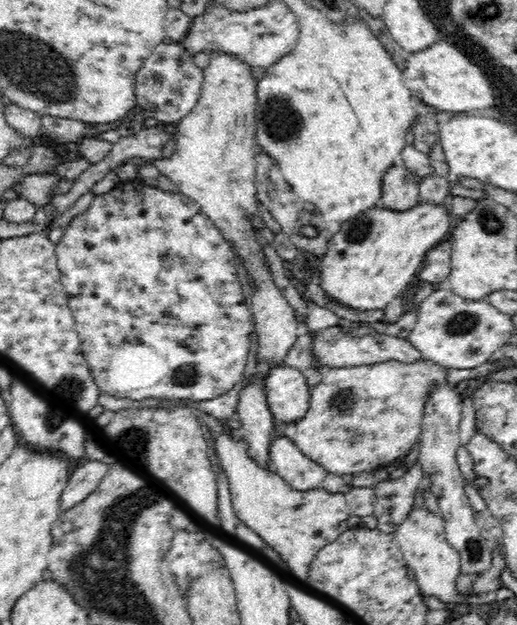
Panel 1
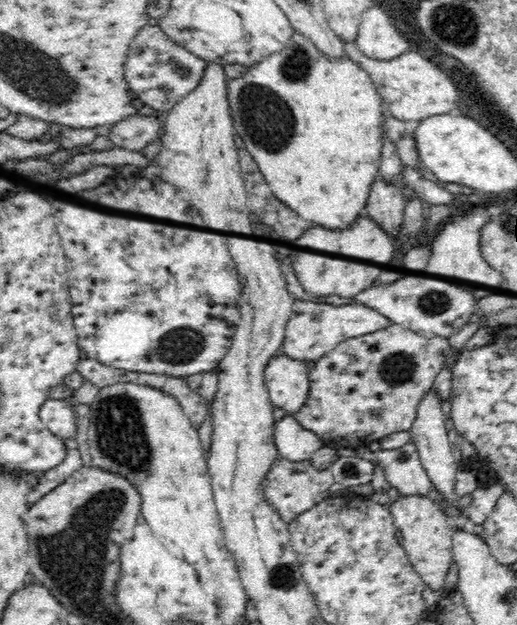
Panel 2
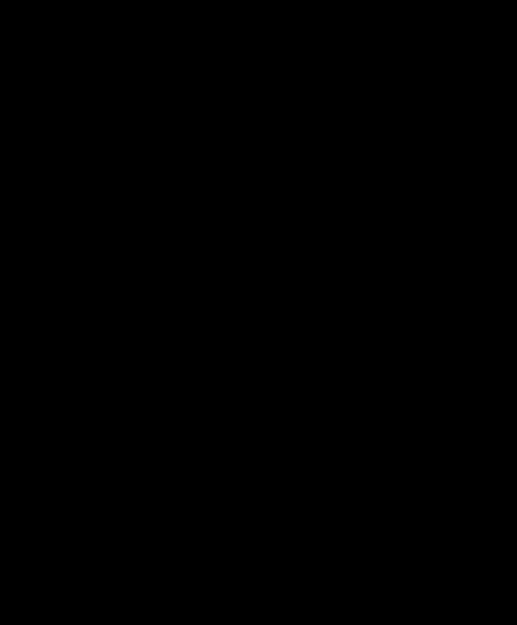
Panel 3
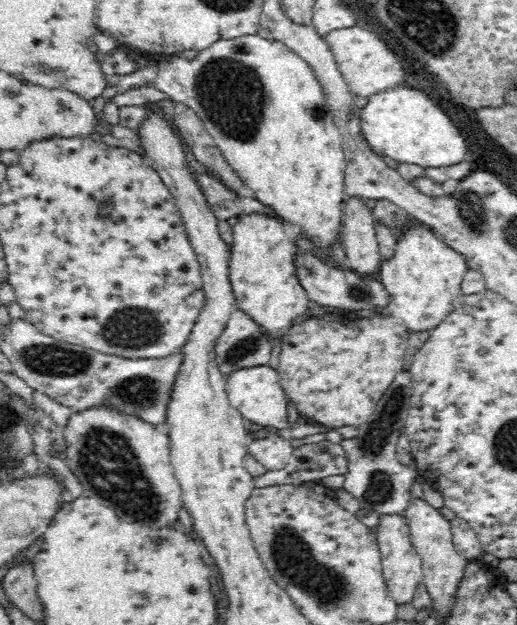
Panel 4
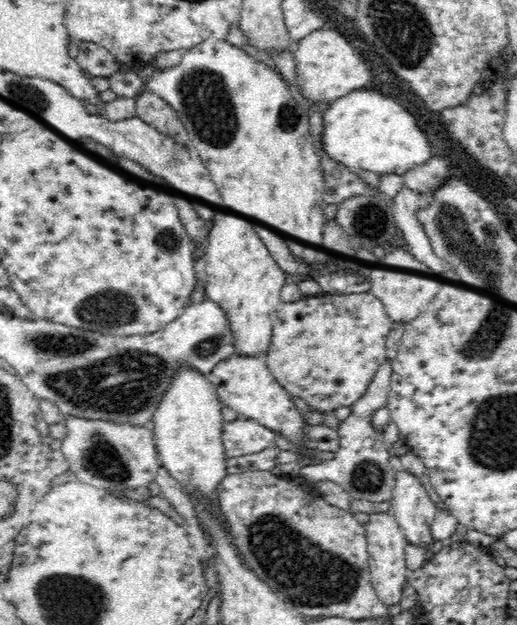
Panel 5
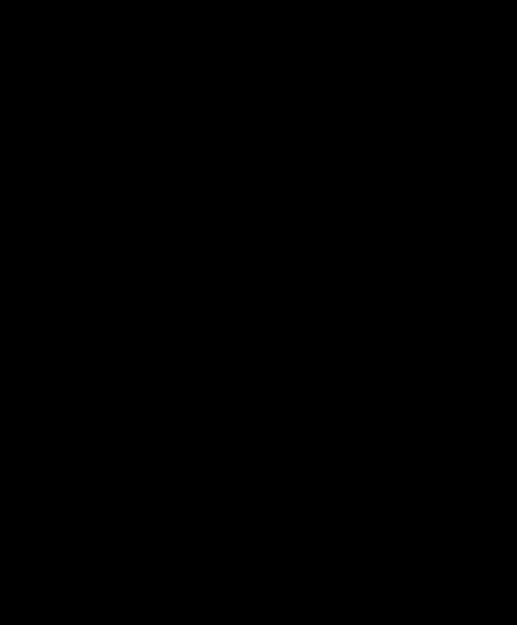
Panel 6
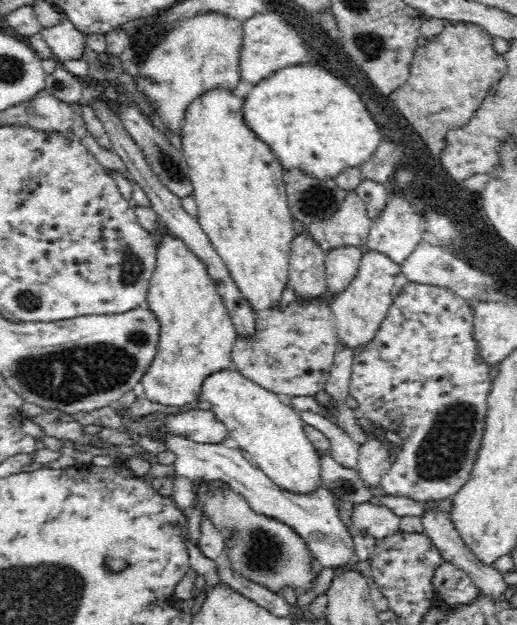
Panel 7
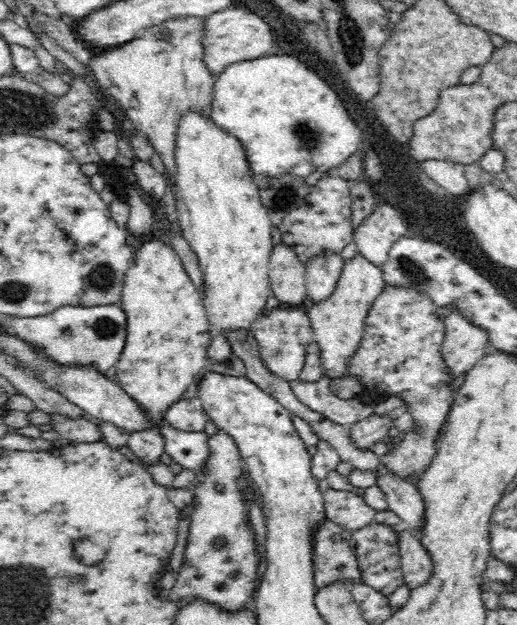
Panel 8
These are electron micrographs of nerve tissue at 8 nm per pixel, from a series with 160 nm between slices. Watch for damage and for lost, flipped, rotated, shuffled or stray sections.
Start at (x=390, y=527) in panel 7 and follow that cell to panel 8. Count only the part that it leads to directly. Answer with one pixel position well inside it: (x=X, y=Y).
(x=349, y=510)

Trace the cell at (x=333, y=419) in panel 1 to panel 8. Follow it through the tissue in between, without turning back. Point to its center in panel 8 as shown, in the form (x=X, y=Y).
(x=281, y=335)

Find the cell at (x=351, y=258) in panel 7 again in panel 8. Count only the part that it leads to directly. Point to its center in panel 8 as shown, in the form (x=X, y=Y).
(x=323, y=273)

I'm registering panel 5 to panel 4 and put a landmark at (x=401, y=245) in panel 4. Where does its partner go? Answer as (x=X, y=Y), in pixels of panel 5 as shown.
(x=395, y=258)

